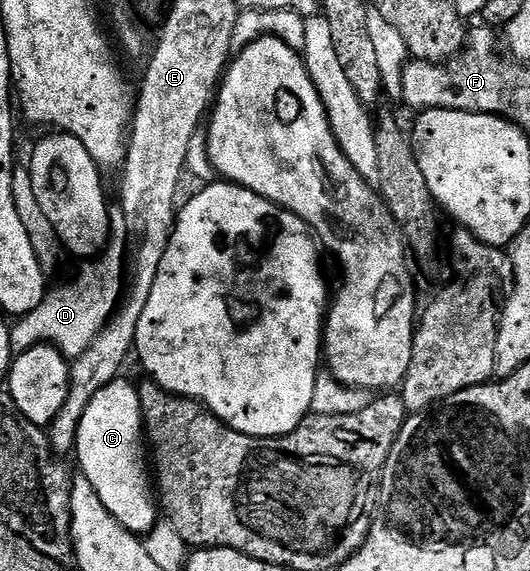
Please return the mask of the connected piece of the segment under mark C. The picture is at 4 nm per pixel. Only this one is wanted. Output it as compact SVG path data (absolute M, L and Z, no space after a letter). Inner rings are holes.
M126 378L112 380L95 398L79 422L75 457L80 475L95 486L95 494L129 532L146 534L159 519L151 464L147 459L147 440L143 435L141 393Z

